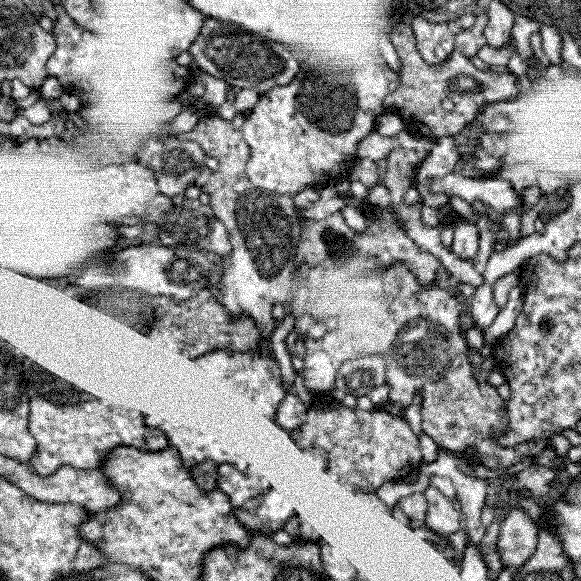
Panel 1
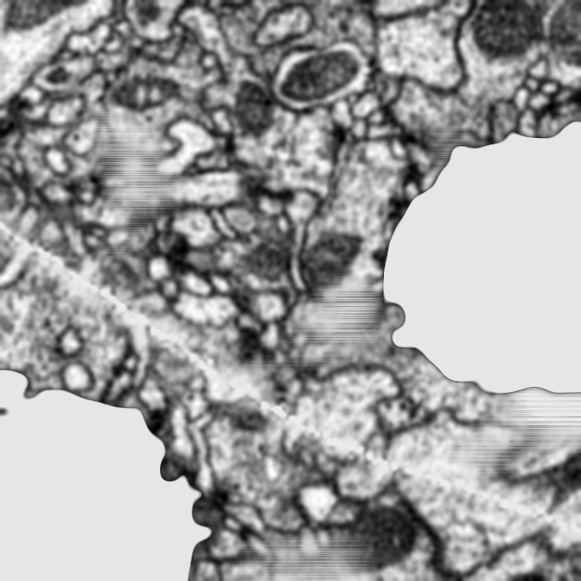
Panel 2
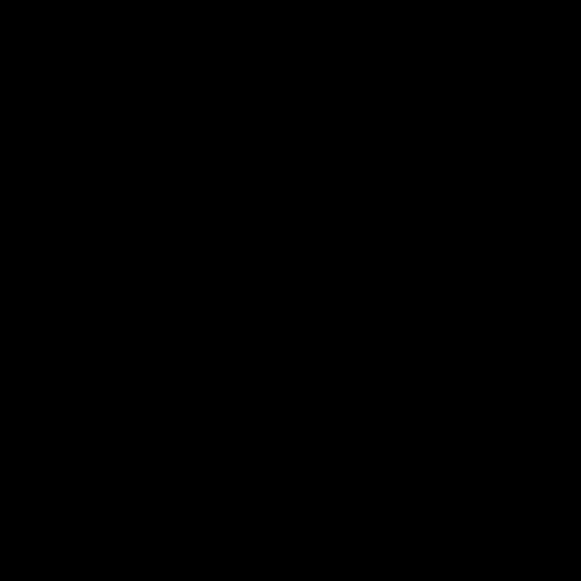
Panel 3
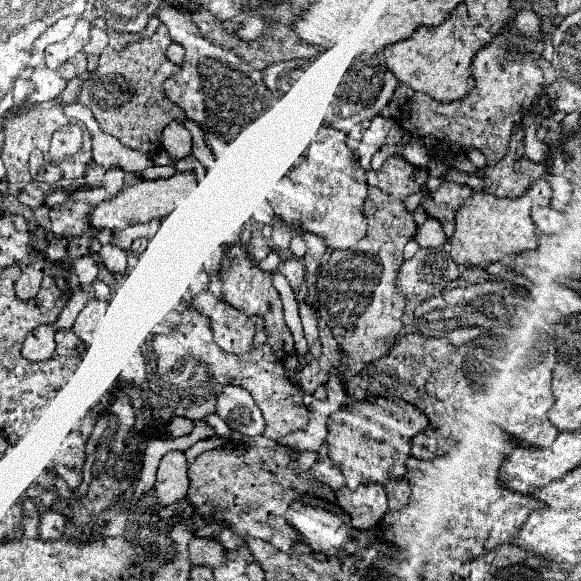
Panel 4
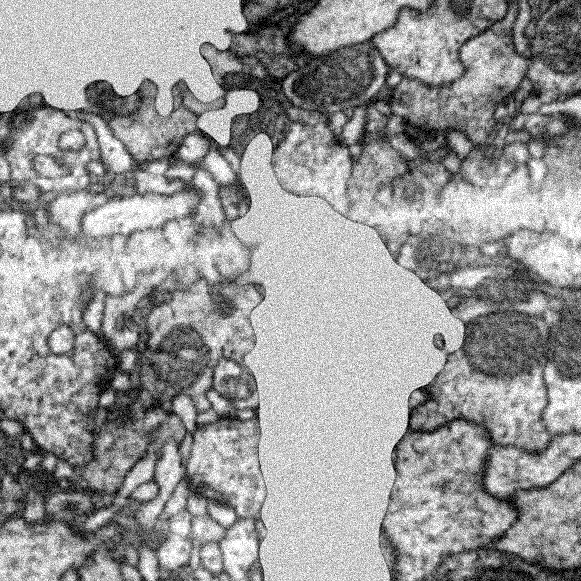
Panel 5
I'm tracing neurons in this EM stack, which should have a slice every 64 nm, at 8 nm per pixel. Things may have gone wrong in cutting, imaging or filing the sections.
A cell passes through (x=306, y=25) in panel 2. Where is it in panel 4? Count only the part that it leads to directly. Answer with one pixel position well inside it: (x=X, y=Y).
(x=257, y=25)

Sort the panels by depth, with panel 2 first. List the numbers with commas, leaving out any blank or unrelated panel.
2, 4, 5, 1

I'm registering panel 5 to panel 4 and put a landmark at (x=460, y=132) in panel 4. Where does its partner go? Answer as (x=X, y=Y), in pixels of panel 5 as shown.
(x=446, y=117)

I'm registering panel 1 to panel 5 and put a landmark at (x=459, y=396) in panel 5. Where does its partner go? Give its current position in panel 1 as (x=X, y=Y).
(x=115, y=421)

